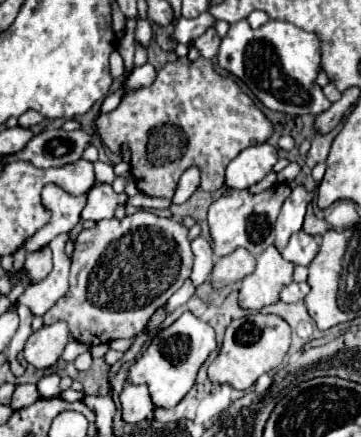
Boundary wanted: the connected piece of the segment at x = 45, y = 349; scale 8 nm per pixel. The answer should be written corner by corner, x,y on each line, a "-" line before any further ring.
57,321
49,327
41,327
29,337
23,349
25,359
29,365
37,369
49,369
61,357
67,341
69,341
69,329
65,321

